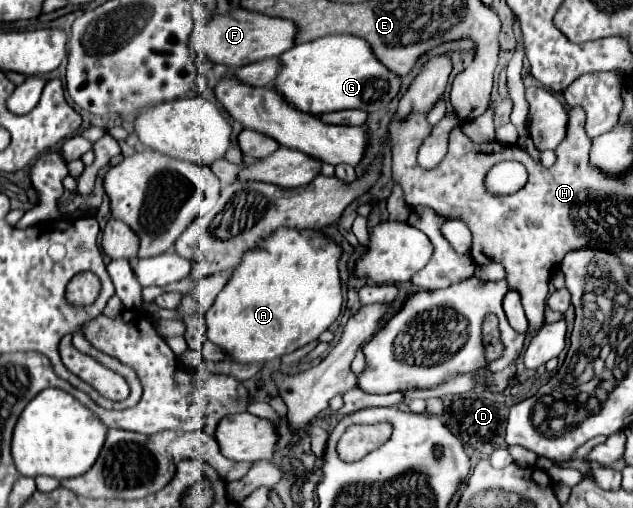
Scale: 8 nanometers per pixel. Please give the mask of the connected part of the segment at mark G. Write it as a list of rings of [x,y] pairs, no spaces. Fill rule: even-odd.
[[[328,35],[324,39],[300,43],[284,51],[278,59],[280,75],[276,75],[272,87],[290,107],[310,115],[340,109],[384,109],[402,83],[400,77],[388,73],[388,69],[374,57],[370,45],[354,35]]]

